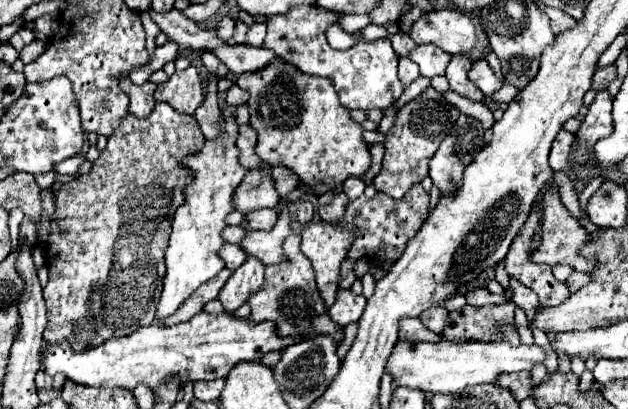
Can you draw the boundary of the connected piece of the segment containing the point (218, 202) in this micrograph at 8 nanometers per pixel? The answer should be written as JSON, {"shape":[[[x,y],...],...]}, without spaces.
{"shape":[[[222,104],[220,116],[224,118],[222,132],[216,138],[206,140],[198,152],[184,158],[184,166],[188,166],[188,170],[192,172],[192,182],[182,190],[184,204],[176,210],[172,220],[172,234],[166,250],[166,278],[162,298],[158,302],[156,320],[174,314],[176,308],[180,308],[180,304],[184,304],[184,300],[198,286],[212,280],[224,268],[224,262],[220,262],[218,258],[218,248],[224,244],[220,232],[226,228],[224,218],[234,210],[232,194],[248,170],[238,162],[238,124],[234,108]]]}

